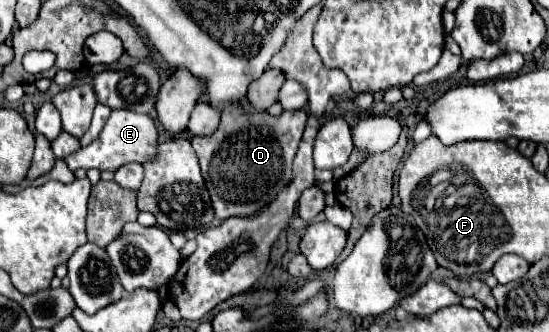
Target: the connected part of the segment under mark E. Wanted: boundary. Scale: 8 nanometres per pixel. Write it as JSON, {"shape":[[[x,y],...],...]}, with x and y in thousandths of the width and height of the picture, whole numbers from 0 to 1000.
{"shape":[[[202,334],[202,352],[195,358],[184,407],[155,449],[137,455],[133,467],[126,467],[118,479],[118,491],[126,497],[129,515],[140,509],[180,509],[180,515],[209,515],[228,491],[250,485],[250,491],[264,491],[271,479],[282,473],[282,443],[286,443],[286,383],[279,370],[279,358],[271,346],[257,346],[246,334]]]}

